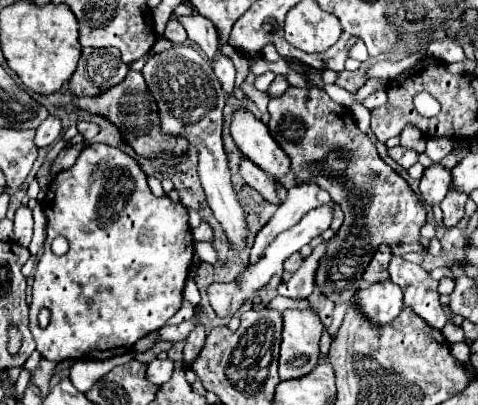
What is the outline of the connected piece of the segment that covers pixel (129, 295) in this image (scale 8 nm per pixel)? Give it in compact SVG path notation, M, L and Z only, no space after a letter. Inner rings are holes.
M106 144L86 146L74 168L56 174L56 178L52 180L52 184L48 188L46 204L42 204L42 208L44 208L48 226L46 226L44 254L38 260L38 266L36 266L36 272L34 272L32 304L30 304L30 332L36 340L36 350L46 360L52 360L52 362L62 362L62 360L68 360L68 358L70 360L108 360L108 358L118 356L118 354L128 354L140 338L144 338L150 332L160 330L180 310L184 284L186 284L190 264L192 264L192 256L194 256L194 238L192 238L192 230L188 226L188 208L182 202L172 202L168 196L156 198L148 188L146 174L142 172L142 168L128 154L124 154L118 148L106 146ZM56 236L64 236L70 242L70 250L64 256L56 256L50 250L50 244ZM42 308L50 310L50 324L46 328L40 328L40 324L38 324L38 312Z

